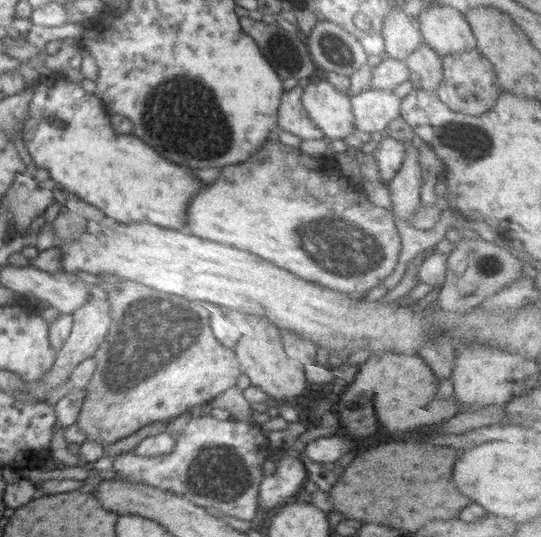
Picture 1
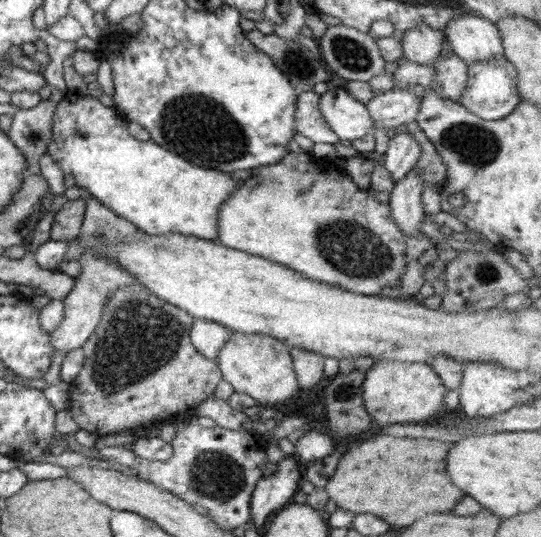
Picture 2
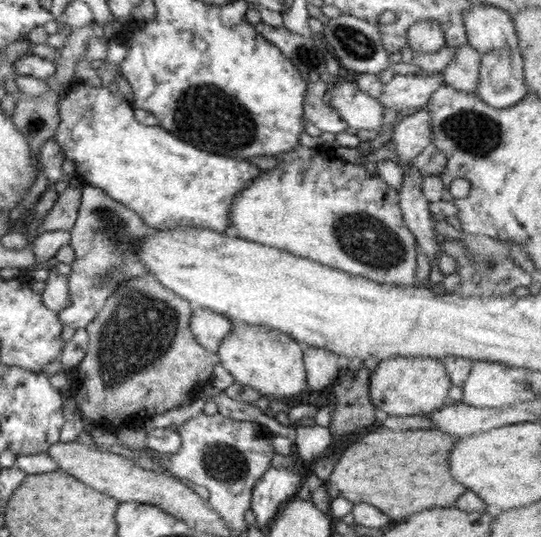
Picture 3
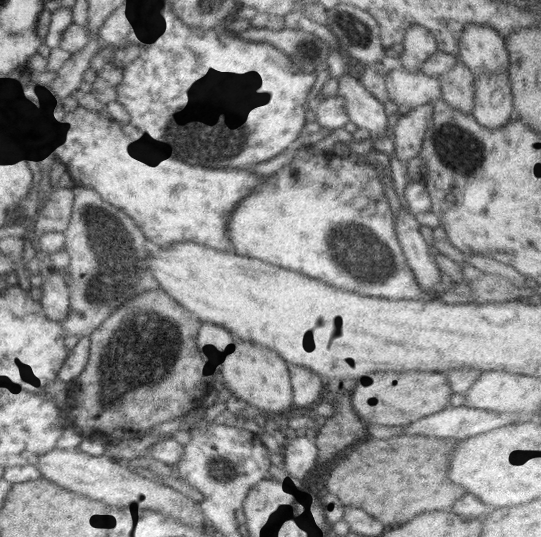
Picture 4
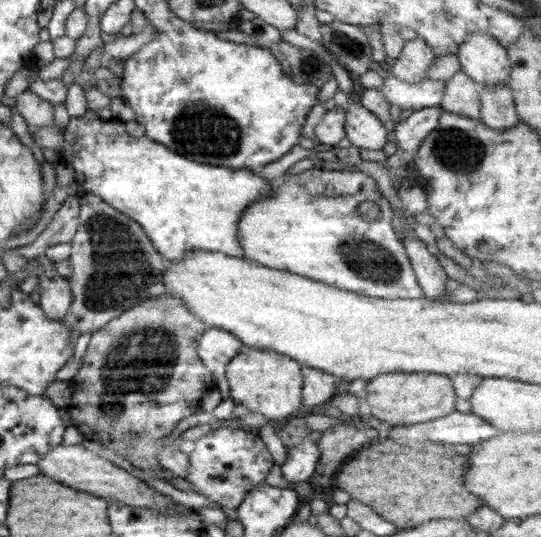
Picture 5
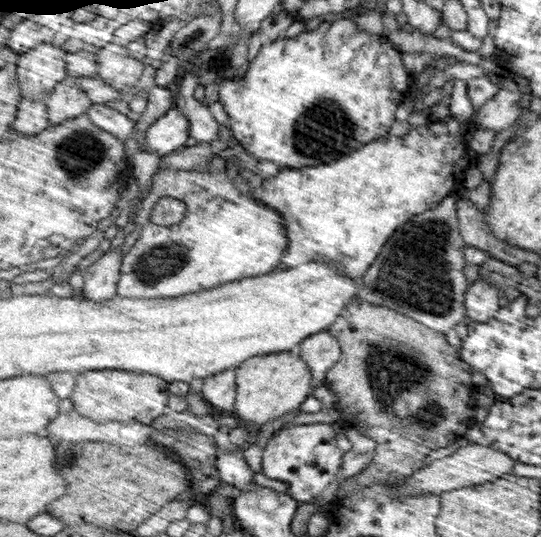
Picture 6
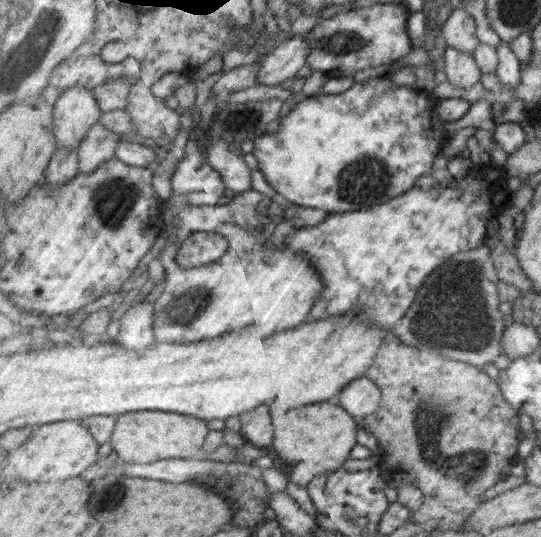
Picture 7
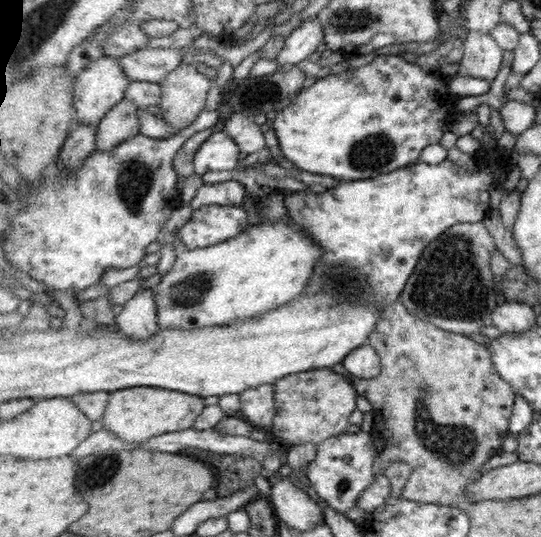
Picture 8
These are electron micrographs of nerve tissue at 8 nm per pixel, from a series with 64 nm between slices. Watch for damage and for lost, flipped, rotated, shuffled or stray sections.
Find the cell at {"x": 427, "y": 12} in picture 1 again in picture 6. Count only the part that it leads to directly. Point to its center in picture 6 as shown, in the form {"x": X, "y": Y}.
{"x": 40, "y": 69}

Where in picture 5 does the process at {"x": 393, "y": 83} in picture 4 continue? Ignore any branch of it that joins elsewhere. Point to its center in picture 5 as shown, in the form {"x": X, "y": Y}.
{"x": 429, "y": 93}

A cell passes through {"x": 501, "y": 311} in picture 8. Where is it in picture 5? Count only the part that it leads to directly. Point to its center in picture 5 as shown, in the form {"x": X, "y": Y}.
{"x": 57, "y": 297}

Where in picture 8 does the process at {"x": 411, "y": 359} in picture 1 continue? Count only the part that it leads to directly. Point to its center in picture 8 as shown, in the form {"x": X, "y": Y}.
{"x": 141, "y": 414}

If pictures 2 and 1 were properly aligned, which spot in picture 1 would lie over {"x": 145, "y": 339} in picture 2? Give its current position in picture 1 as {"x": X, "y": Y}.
{"x": 165, "y": 333}

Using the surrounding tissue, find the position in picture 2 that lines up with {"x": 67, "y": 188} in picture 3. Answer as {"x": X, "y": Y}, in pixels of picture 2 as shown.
{"x": 69, "y": 198}

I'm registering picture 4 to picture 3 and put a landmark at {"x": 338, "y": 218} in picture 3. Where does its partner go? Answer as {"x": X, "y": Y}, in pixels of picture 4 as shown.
{"x": 329, "y": 223}

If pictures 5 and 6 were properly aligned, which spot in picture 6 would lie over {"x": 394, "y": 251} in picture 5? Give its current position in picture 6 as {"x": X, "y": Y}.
{"x": 142, "y": 249}

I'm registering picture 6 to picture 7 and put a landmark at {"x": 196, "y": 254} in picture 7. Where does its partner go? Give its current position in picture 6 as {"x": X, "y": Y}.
{"x": 163, "y": 217}

